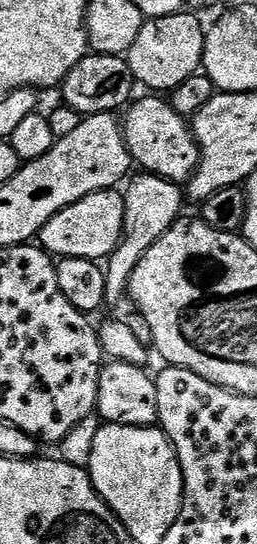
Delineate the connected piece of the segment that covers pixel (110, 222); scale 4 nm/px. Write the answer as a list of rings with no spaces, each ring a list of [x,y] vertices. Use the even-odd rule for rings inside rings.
[[[120,190],[96,191],[55,213],[47,225],[43,225],[39,243],[44,250],[61,259],[108,260],[109,255],[121,243],[121,233],[125,230],[125,197]]]

